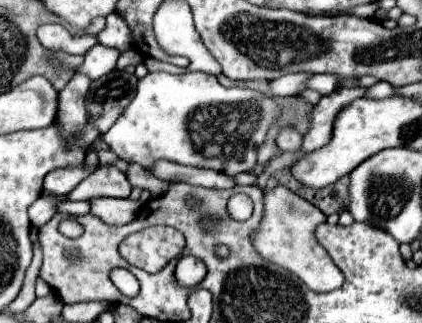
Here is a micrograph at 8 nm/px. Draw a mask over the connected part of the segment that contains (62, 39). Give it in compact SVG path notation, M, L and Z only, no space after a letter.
M43 25L37 31L41 45L53 52L85 55L93 45L97 45L95 35L71 35L63 25Z

